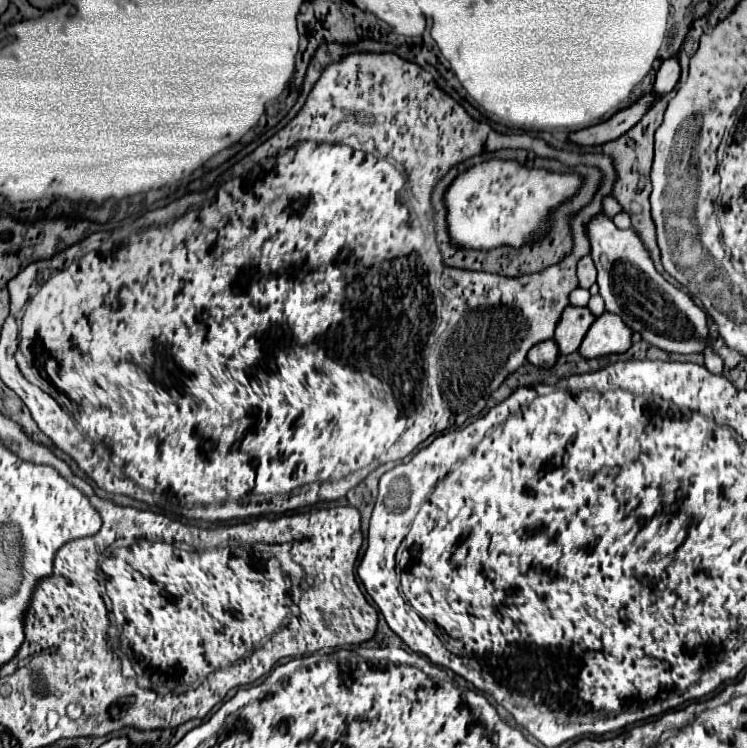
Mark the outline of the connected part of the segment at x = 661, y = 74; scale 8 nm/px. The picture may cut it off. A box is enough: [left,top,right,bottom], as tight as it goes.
[654,56,680,96]

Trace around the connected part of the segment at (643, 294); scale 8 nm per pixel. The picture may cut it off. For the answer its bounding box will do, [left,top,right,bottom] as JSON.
[588,214,712,354]

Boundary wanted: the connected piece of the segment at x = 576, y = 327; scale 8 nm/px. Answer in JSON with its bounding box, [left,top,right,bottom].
[554,306,596,354]

